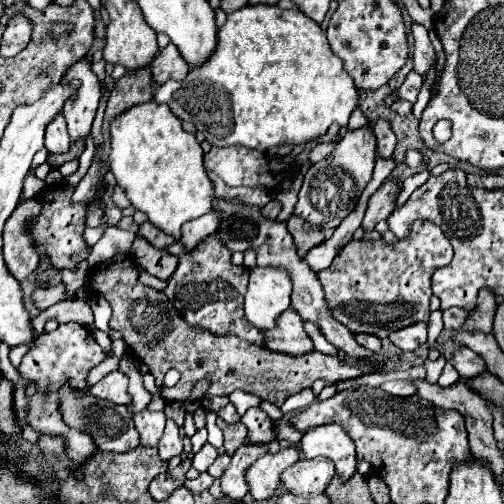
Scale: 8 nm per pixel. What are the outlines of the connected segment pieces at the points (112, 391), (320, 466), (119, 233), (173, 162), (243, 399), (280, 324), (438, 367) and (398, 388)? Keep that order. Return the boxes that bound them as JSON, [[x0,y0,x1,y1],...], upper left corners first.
[[90,372,132,406],[280,456,336,498],[86,226,136,266],[110,102,214,238],[230,390,262,414],[262,308,314,356],[424,354,447,383],[380,380,416,396]]

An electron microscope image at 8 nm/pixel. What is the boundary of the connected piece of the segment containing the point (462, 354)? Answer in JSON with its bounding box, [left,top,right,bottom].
[450,348,484,378]

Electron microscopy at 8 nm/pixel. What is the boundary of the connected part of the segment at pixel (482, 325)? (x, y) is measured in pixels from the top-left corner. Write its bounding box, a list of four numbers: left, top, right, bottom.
[464,288,496,332]

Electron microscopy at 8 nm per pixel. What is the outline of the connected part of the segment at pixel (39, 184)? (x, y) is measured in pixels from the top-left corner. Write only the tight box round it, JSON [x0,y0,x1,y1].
[22,174,44,200]

